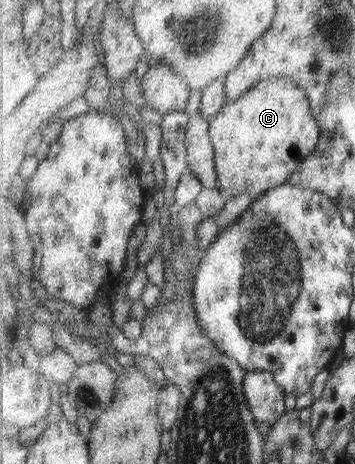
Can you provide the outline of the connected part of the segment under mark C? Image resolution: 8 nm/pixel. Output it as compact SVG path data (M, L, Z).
M275 76L258 82L249 92L228 103L210 120L210 137L215 149L219 190L228 198L250 192L255 199L268 190L289 182L302 162L318 148L322 128L315 120L310 98L292 78Z

